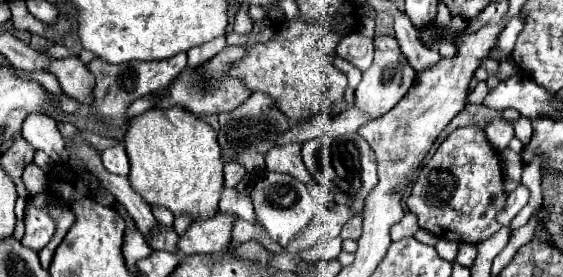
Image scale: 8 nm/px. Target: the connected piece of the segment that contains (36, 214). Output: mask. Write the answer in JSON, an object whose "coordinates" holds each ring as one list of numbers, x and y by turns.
{"coordinates":[[30,208,24,222,26,222,26,234,20,240,22,246,26,246,34,252,42,250,50,242,52,232,54,232,54,224,48,216,48,210,46,208]]}

